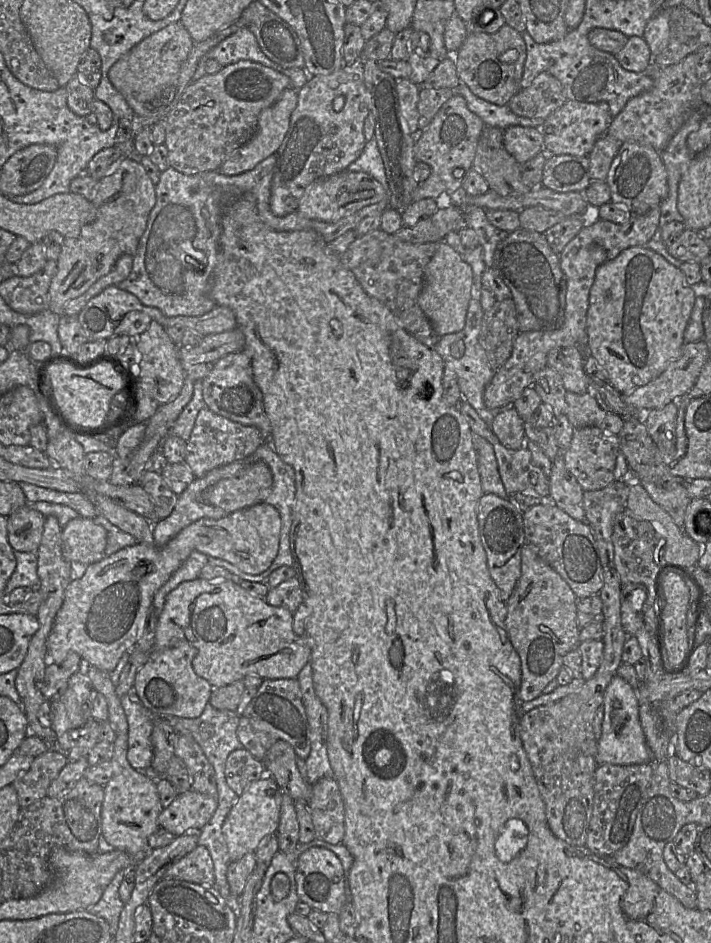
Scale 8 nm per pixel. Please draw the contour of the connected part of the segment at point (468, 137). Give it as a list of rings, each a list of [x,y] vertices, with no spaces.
[[[454,93],[428,127],[415,136],[416,160],[428,164],[431,172],[424,182],[418,184],[412,195],[412,202],[425,198],[454,202],[454,197],[462,191],[463,178],[456,178],[453,172],[456,168],[462,168],[466,172],[473,168],[478,141],[485,126],[482,119],[469,110],[465,98]]]

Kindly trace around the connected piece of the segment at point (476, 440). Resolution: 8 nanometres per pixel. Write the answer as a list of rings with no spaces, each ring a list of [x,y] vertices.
[[[473,434],[473,445],[477,453],[478,471],[484,493],[493,493],[508,498],[498,472],[498,464],[493,446],[484,438]]]

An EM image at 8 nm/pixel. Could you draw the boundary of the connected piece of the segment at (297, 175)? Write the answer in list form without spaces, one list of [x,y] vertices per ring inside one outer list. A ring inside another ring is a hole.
[[[359,58],[329,75],[314,75],[298,89],[298,105],[291,115],[290,128],[275,153],[277,161],[270,192],[270,209],[275,216],[283,217],[296,211],[299,200],[310,183],[345,171],[360,156],[367,142],[364,122],[370,112],[371,94],[364,82],[364,58]],[[340,95],[345,97],[345,104],[340,111],[336,111],[333,101]]]

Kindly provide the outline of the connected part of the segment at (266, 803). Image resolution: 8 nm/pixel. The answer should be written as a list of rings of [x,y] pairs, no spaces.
[[[268,774],[250,783],[238,796],[222,825],[222,834],[231,862],[241,859],[247,853],[255,852],[263,840],[276,834],[280,819],[281,799],[281,789]]]

